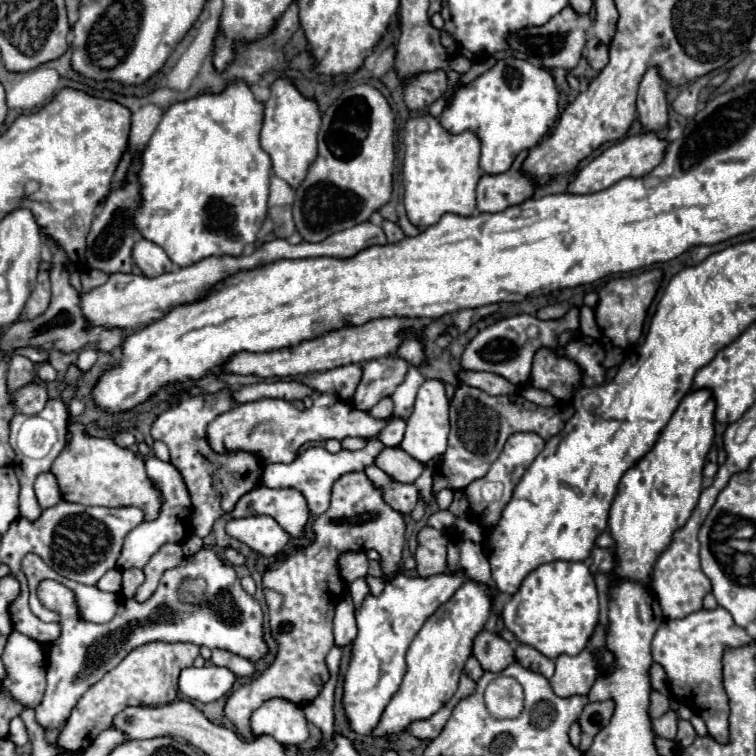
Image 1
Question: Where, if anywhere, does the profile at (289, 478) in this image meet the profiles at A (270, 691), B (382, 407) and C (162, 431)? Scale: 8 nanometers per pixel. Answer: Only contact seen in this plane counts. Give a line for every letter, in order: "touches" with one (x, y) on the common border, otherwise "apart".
A: touches (332, 487)
B: apart
C: touches (261, 474)

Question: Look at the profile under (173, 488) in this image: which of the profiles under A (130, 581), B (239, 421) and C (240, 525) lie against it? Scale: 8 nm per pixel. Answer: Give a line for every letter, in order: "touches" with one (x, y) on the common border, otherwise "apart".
A: touches (132, 567)
B: apart
C: apart

